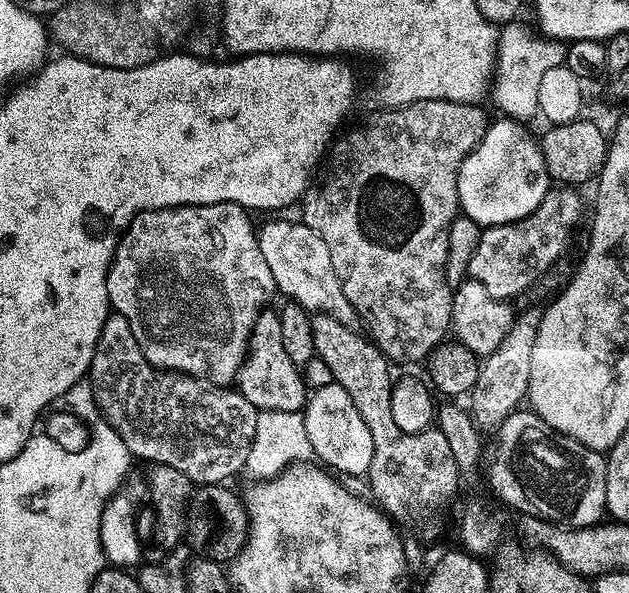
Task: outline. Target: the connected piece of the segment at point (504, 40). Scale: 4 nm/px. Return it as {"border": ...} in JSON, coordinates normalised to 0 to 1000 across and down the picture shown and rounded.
{"border":[[[827,37],[804,39],[795,47],[790,67],[790,106],[784,113],[781,169],[790,180],[798,180],[808,199],[824,204],[854,201],[857,194],[857,143],[874,116],[897,108],[901,84],[897,71],[839,52],[827,46]]]}

